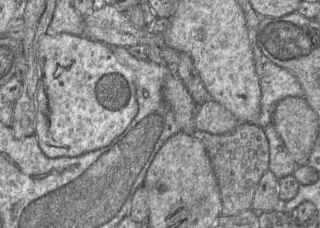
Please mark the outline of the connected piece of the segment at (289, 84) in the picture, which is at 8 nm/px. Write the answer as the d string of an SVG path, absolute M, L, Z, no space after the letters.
M271 61L263 65L260 83L260 112L251 123L264 129L271 123L276 104L285 97L304 97L297 78L288 70Z

